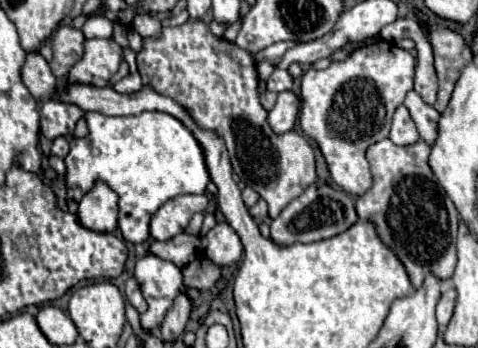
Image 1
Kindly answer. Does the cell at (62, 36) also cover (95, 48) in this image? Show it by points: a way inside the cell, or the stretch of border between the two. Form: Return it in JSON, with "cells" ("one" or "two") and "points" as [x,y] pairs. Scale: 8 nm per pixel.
{"cells":"two","points":[[63,84],[72,67],[84,56],[85,40]]}

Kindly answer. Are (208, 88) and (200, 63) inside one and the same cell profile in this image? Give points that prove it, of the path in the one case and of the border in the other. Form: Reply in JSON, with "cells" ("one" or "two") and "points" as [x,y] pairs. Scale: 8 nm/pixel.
{"cells":"one","points":[[203,87]]}

